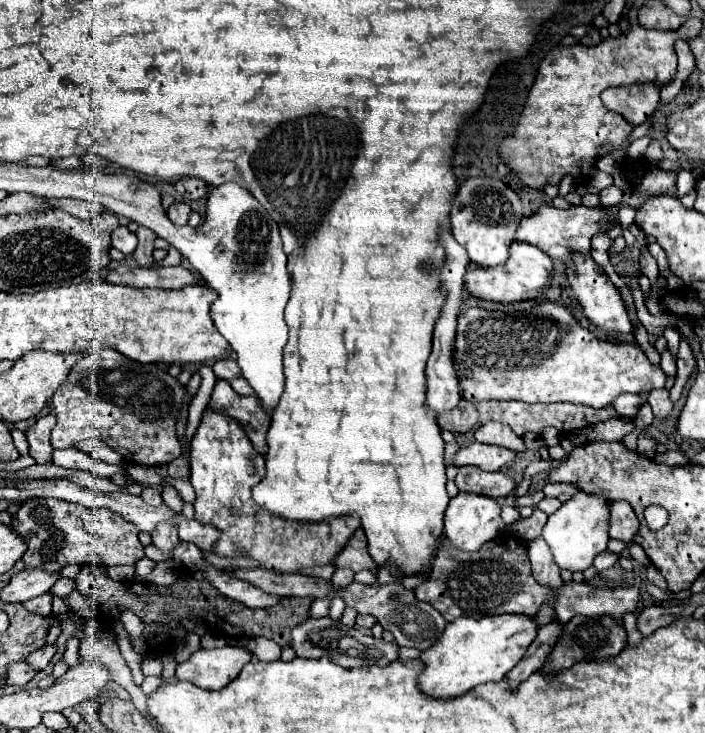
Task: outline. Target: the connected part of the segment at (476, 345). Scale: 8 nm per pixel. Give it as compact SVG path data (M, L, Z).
M541 303L525 313L501 313L485 309L467 309L459 315L453 361L465 369L467 375L459 379L463 399L471 403L497 399L497 401L525 401L525 403L583 403L595 409L607 407L621 393L641 393L665 387L665 373L661 367L649 363L647 355L635 345L615 345L601 341L589 329L581 327L577 319L561 305Z

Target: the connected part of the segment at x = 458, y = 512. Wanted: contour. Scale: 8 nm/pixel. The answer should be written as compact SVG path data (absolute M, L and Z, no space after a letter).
M459 493L449 501L449 507L445 511L445 535L455 549L477 551L483 543L495 539L505 529L505 523L499 513L501 507L495 499L475 495L475 493Z

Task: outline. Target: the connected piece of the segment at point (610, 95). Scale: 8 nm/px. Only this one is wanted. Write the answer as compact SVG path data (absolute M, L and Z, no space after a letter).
M653 81L641 85L625 85L615 89L605 89L601 99L607 109L619 113L633 127L645 123L659 103L661 87Z

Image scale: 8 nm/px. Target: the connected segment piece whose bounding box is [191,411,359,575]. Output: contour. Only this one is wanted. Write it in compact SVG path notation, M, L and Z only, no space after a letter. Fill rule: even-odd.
M205 411L201 425L195 433L195 437L191 439L191 485L197 493L195 499L195 519L199 523L211 525L217 531L221 531L219 541L215 543L213 553L219 557L229 557L229 559L253 559L257 561L263 569L273 569L279 575L287 575L287 573L299 573L303 569L309 567L325 567L331 565L331 561L337 557L337 553L343 551L343 545L347 545L347 541L351 539L351 535L355 533L355 529L359 527L359 517L331 517L327 521L319 521L319 523L297 523L297 521L281 521L281 517L273 517L271 513L267 513L265 509L261 509L259 505L255 505L255 501L251 499L251 487L259 483L259 479L263 479L265 475L265 459L263 455L259 455L251 441L245 437L243 429L227 415L223 413L213 413L213 411Z

